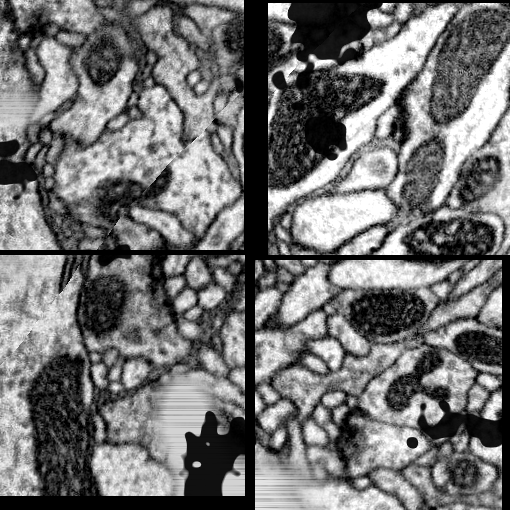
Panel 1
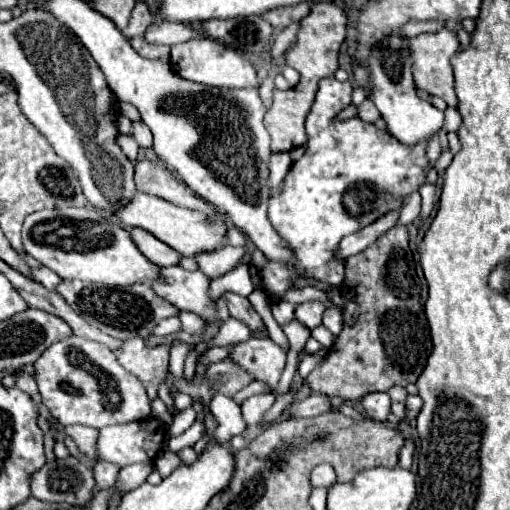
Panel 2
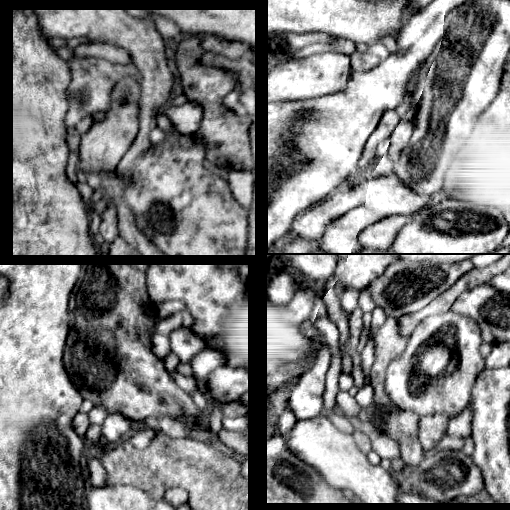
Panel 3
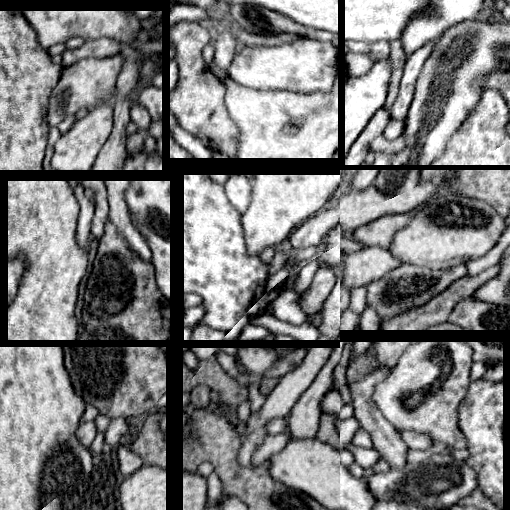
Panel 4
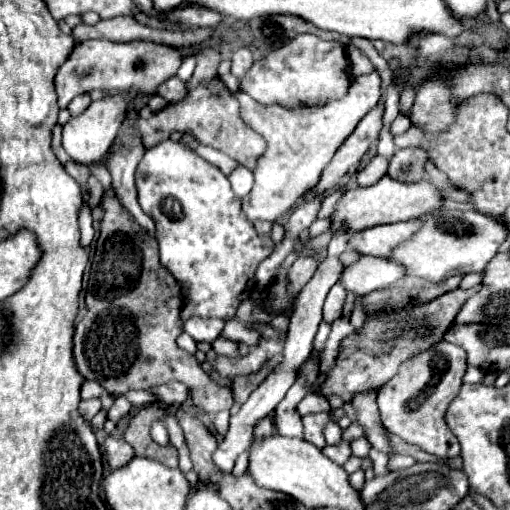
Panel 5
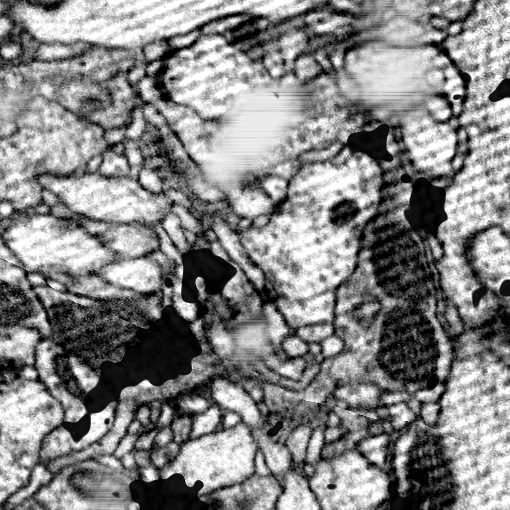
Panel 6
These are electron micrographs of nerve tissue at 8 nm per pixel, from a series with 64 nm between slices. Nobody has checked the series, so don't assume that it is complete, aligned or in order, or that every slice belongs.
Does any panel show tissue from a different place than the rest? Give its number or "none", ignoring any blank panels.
none

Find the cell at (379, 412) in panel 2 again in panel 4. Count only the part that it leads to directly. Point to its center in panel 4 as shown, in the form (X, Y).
(117, 429)

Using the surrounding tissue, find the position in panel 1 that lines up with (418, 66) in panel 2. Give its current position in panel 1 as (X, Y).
(77, 77)

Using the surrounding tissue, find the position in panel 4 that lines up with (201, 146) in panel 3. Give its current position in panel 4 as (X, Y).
(178, 114)

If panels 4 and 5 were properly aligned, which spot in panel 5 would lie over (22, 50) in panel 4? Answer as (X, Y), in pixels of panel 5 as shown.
(30, 21)

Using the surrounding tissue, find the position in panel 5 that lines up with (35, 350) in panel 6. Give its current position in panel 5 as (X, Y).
(465, 353)

